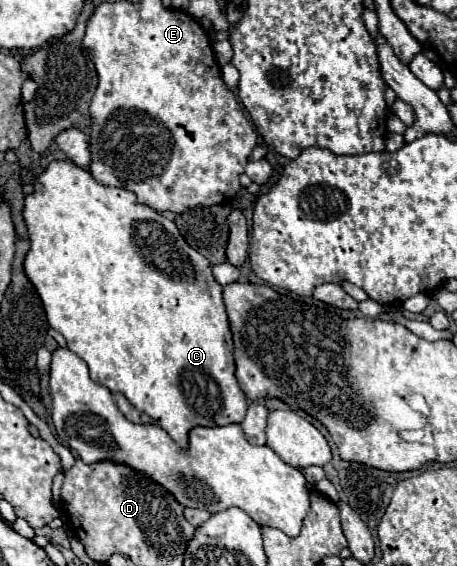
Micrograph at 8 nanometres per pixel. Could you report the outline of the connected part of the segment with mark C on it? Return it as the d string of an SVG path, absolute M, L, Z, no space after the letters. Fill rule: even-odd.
M53 160L53 162L49 162L49 166L43 170L43 174L33 182L33 192L25 198L23 218L25 218L27 230L29 230L29 252L27 252L27 256L25 256L25 264L23 264L23 268L25 268L25 276L27 276L29 282L35 286L35 290L37 290L37 294L39 294L43 306L45 306L45 314L47 314L47 322L49 322L49 326L55 328L55 330L59 330L59 332L65 336L65 340L67 340L67 348L69 348L71 352L75 352L81 360L87 362L87 366L89 366L89 374L91 374L91 380L93 380L93 382L97 382L97 384L109 388L111 392L123 392L123 394L127 396L127 400L129 400L137 410L149 414L149 416L151 416L151 418L153 418L153 420L155 420L155 422L157 422L157 424L159 424L159 426L161 426L161 428L163 428L163 430L175 440L175 444L181 446L181 448L187 446L187 434L189 434L189 430L191 430L193 426L223 426L223 424L231 424L231 422L241 422L241 420L245 418L247 398L245 398L245 394L243 394L243 390L239 388L237 378L235 378L233 338L231 338L229 320L227 320L227 312L225 312L225 304L223 304L223 296L221 296L221 294L223 294L223 286L221 286L219 282L215 282L215 278L213 278L213 274L211 274L211 264L209 264L209 260L207 260L205 256L201 256L197 250L193 250L193 248L183 240L183 236L181 236L181 232L177 230L175 222L171 222L169 218L161 216L157 210L153 210L153 208L149 208L149 206L145 206L145 204L139 204L139 202L137 202L137 196L135 196L133 192L123 190L123 188L111 188L111 186L103 186L103 184L99 184L99 182L91 176L89 170L75 166L71 160Z

